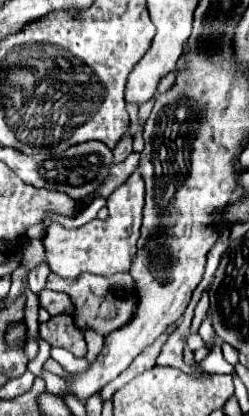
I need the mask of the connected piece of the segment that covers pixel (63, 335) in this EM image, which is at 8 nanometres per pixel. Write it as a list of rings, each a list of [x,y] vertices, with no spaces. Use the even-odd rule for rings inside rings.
[[[56,315],[50,321],[40,323],[40,337],[50,345],[68,349],[76,357],[86,357],[84,333],[70,315]]]

